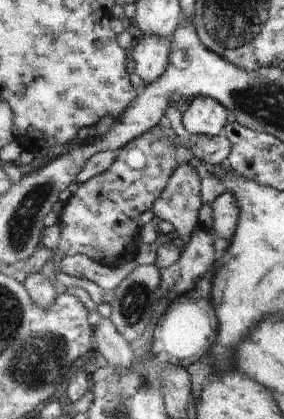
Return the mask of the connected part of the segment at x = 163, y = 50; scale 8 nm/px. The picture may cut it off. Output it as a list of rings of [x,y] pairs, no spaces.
[[[139,35],[130,51],[136,64],[135,76],[140,77],[145,85],[157,82],[167,73],[171,52],[172,43],[167,38]]]

